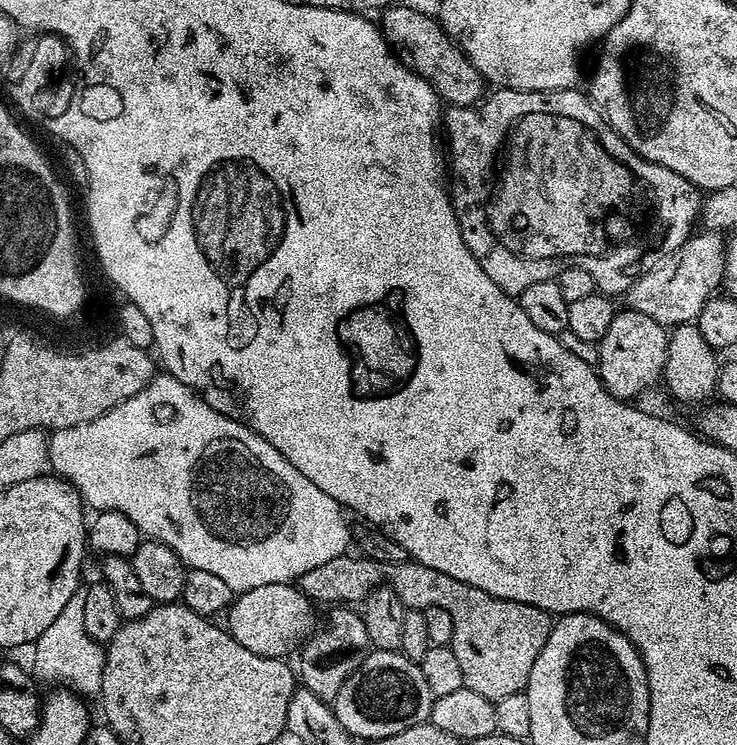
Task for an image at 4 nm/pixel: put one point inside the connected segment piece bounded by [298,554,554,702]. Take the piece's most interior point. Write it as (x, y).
(496, 641)

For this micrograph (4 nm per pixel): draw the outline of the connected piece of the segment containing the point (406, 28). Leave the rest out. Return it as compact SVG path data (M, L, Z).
M396 2L392 7L383 9L381 16L384 17L379 17L378 27L384 37L397 53L402 54L408 67L426 78L426 82L430 82L441 101L457 108L470 108L484 99L484 75L471 64L467 54L454 42L453 37L444 33L444 28L435 15L427 16L416 8L407 8L406 5Z

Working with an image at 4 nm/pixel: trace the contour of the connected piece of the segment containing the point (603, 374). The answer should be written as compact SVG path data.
M625 307L617 311L614 322L610 322L598 345L598 371L608 393L619 400L632 402L637 399L635 396L642 395L647 388L654 387L656 383L659 385L668 357L669 335L669 329L665 325L654 322L654 318L640 314L638 310Z

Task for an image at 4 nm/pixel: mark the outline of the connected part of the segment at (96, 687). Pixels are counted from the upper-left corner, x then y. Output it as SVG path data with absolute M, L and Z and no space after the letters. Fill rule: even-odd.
M79 602L67 604L62 609L62 614L58 614L58 618L54 618L54 622L50 622L46 630L42 630L42 634L36 639L34 651L36 653L32 656L30 668L41 685L59 686L84 698L99 697L105 649L84 635L82 606Z

